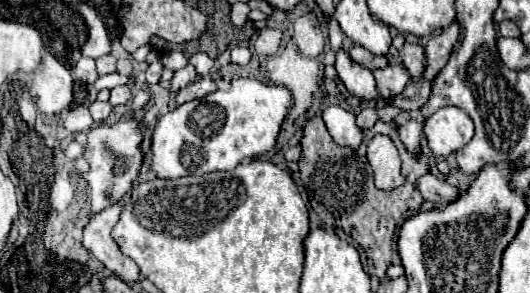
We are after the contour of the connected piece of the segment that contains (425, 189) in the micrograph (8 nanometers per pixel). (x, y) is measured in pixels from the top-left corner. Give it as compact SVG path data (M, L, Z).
M426 172L424 176L420 176L416 180L416 190L420 192L420 196L424 200L432 200L438 206L444 206L444 204L456 200L460 194L458 188L446 184L446 180L442 180L442 178L436 178L432 172Z

